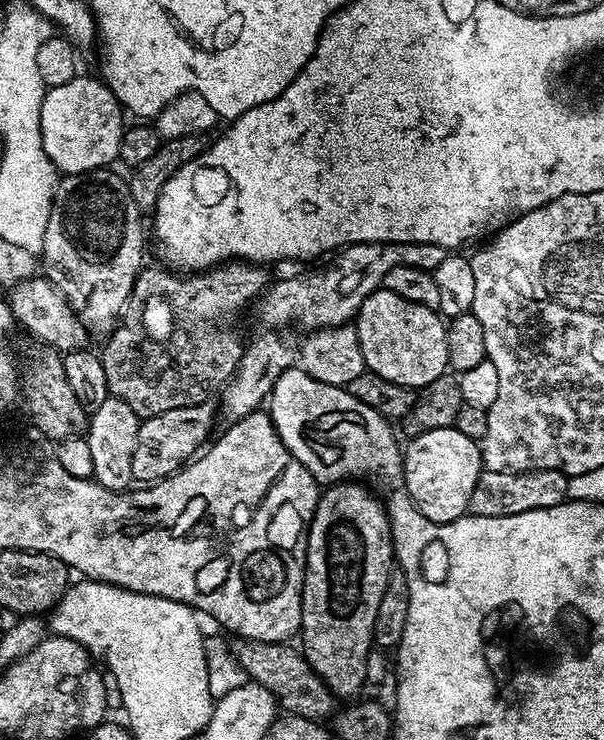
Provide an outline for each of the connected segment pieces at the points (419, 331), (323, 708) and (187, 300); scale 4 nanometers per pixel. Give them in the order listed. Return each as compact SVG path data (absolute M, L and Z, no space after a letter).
M381 286L362 302L354 327L358 346L362 346L365 369L390 382L398 382L398 386L419 390L449 371L448 330L441 313L435 308L410 302Z
M236 638L233 641L233 644L230 644L230 651L242 666L245 677L249 681L261 684L267 692L272 693L285 713L324 722L337 711L338 697L328 689L326 682L322 682L320 675L308 665L299 647L291 648L291 643L288 642L268 644L265 640L243 638Z
M225 262L199 274L160 271L164 272L144 270L138 277L141 285L160 291L160 296L150 297L140 312L140 324L144 328L117 327L105 339L109 340L105 342L104 349L98 352L102 370L105 371L107 391L126 402L126 406L130 406L130 410L141 418L205 403L211 392L219 393L231 381L244 353L242 339L235 332L236 315L247 306L248 300L249 304L255 301L270 283L269 269L251 262Z

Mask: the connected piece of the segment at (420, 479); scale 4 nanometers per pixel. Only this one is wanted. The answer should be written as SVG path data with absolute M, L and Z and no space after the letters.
M455 426L411 437L403 449L404 486L416 509L430 522L449 524L468 512L470 494L482 471L482 448Z

